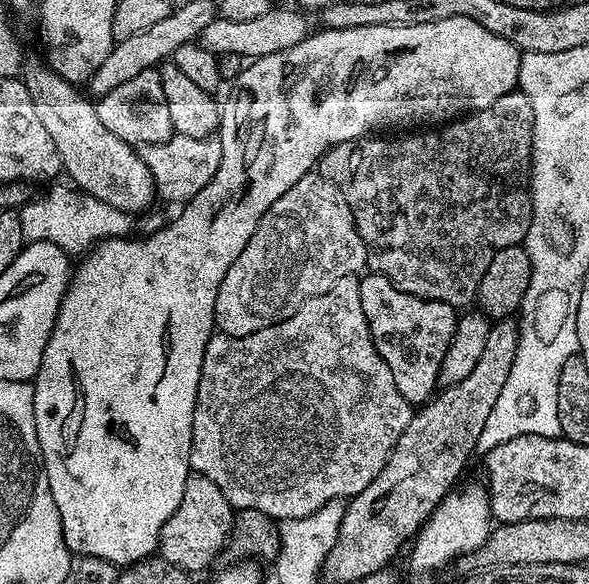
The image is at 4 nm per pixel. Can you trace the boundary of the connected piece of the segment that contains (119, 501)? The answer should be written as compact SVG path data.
M453 16L449 20L437 20L433 24L413 24L412 26L370 26L369 28L345 28L344 30L320 29L318 32L308 34L305 40L301 40L301 44L293 44L293 48L285 48L281 52L273 52L264 58L257 58L248 61L241 73L236 76L235 81L230 83L227 99L222 99L221 113L219 116L219 129L217 137L221 144L221 164L217 168L217 172L213 176L213 180L209 180L209 184L205 184L205 188L201 188L201 192L197 192L197 196L193 196L182 207L183 210L171 223L160 225L159 229L152 230L146 236L147 238L135 238L136 236L128 236L126 238L105 238L102 242L96 242L90 250L86 251L83 263L74 267L71 275L71 284L68 286L65 296L59 305L57 312L57 320L53 324L53 332L49 336L49 344L45 344L45 356L41 356L41 368L33 379L35 395L33 396L33 412L35 413L35 423L37 424L37 440L41 444L41 452L43 453L43 467L49 476L49 492L53 492L53 504L57 504L57 512L61 516L61 528L65 536L65 544L70 548L72 555L75 556L97 556L101 560L109 560L114 566L126 568L132 566L135 562L140 562L143 558L152 557L158 551L159 537L161 536L161 528L165 528L165 520L169 520L169 516L173 516L173 512L177 512L177 504L181 504L181 496L185 492L185 484L191 469L191 429L193 428L193 408L195 407L195 397L197 396L197 384L201 380L201 364L205 356L205 348L209 344L211 335L216 329L215 324L215 305L217 304L217 292L221 288L221 280L225 280L225 272L229 272L229 268L233 264L233 260L237 260L237 256L241 256L241 252L245 248L245 244L249 244L249 236L253 236L253 232L257 228L257 224L261 220L261 216L265 216L265 212L269 212L269 208L273 204L277 204L277 200L281 200L281 196L285 196L285 192L289 190L297 182L301 180L301 176L312 173L318 167L319 160L323 154L331 146L336 146L342 142L348 142L354 138L362 138L368 132L375 132L378 126L391 126L396 122L399 126L411 126L415 128L435 128L440 124L450 124L466 115L474 114L476 110L484 110L489 108L489 104L493 104L497 100L501 100L501 96L505 96L510 90L516 89L519 85L519 60L521 52L509 40L505 40L501 36L497 36L493 32L489 32L489 28L481 28L481 24L477 24L477 20L469 20L469 16Z

